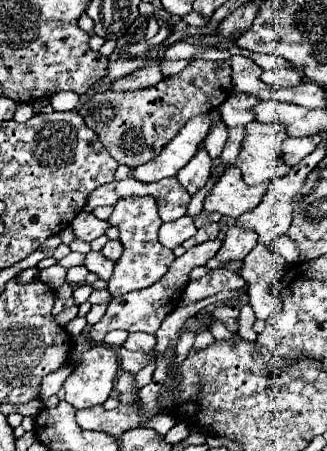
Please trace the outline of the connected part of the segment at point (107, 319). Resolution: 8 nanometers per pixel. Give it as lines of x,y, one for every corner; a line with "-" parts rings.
214,240
214,242
204,242
204,244
198,244
198,246
192,246
190,250
186,250
184,256
176,258
168,272
162,276
160,282
156,282
152,288
146,288
146,290
136,290
136,292
128,292
120,298
112,298
108,302
108,310
106,314
102,316
100,322
96,322
94,326
90,326
90,338
94,342
104,342
104,336
110,332
110,330
126,330
126,332
150,332
154,334
162,320
180,304
180,296
188,284
188,274
192,272
192,268
196,266
204,266
218,250
220,250
220,244
222,240

